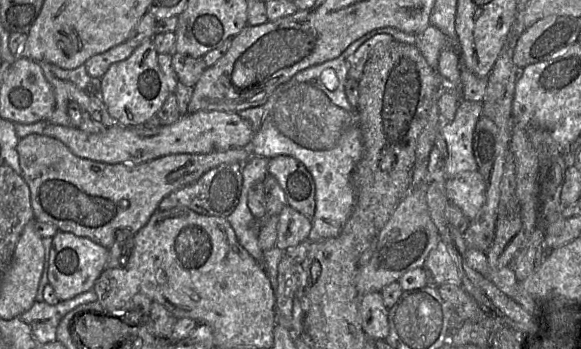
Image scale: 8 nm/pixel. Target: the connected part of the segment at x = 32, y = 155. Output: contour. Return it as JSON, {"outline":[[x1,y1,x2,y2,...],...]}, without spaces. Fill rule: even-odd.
{"outline":[[30,134,22,139,20,139,17,145,17,151,19,155,19,162,21,166,21,176,28,184,30,189,30,199,33,209,33,219,36,222,50,223,57,227,59,231,69,232,79,237,86,237,92,241,102,245,103,247,110,250,111,246,115,242,116,234,121,230,129,230,133,233,137,233,142,227,144,227,151,216,158,210,160,202,170,193,179,190,185,186,188,186,196,182,204,173,212,168,215,168,221,164,228,163,246,163,253,155,251,154,250,148,237,148,230,149,225,152,214,152,210,154,174,154,169,156,164,156,161,158,154,159,152,161,142,163,142,164,107,164,103,162,93,161,85,158,80,158,73,154,69,148,64,145,61,141,45,136,43,134]]}

